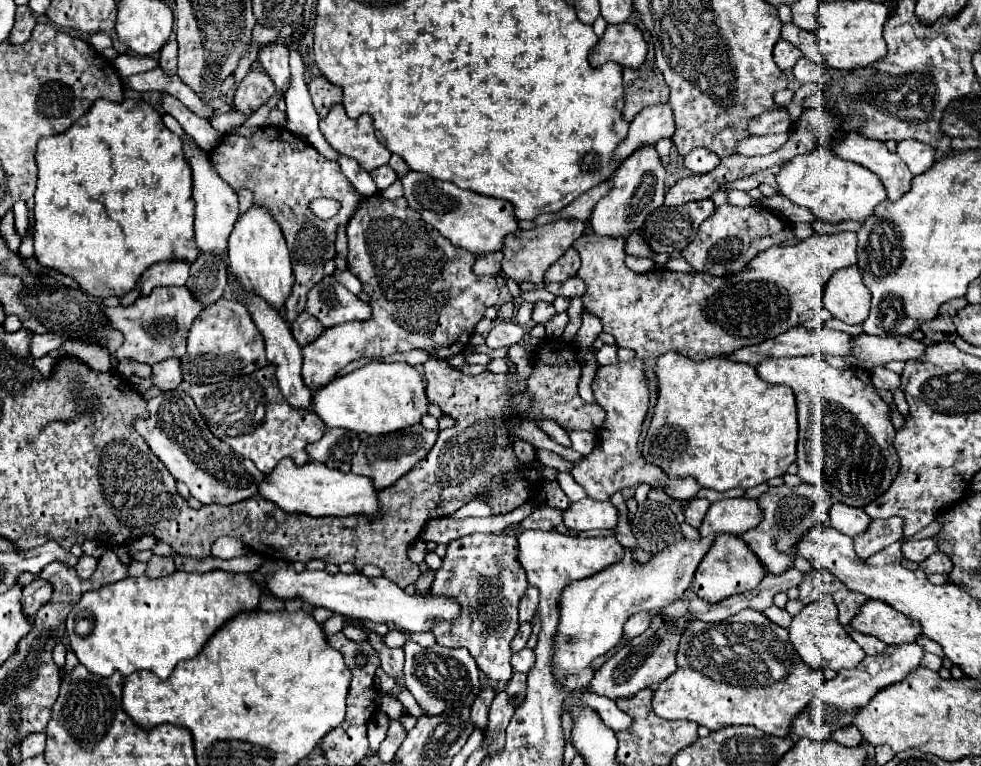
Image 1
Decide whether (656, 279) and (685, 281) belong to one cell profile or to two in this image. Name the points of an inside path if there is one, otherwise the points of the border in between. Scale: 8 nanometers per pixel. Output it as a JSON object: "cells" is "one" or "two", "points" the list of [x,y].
{"cells":"one","points":[[684,280]]}

